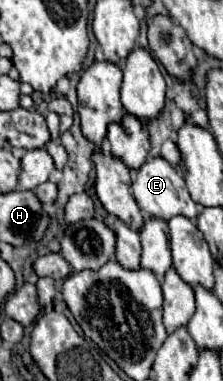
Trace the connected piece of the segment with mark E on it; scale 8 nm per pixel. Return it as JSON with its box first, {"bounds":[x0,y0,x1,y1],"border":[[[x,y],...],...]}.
{"bounds":[131,157,201,219],"border":[[[149,157],[137,171],[135,171],[135,179],[131,181],[131,193],[137,201],[137,205],[153,217],[161,217],[161,219],[171,219],[173,215],[185,215],[189,219],[195,219],[201,213],[199,203],[195,203],[185,187],[185,179],[181,177],[181,173],[163,157]]]}

